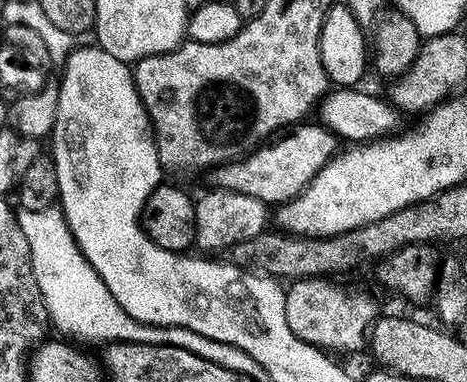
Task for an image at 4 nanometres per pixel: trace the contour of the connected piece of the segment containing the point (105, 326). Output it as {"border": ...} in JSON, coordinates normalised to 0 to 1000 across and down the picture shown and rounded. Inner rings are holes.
{"border":[[[39,545],[34,563],[49,615],[58,615],[58,647],[66,647],[66,699],[96,785],[96,806],[105,814],[111,859],[141,872],[131,877],[165,898],[281,893],[289,903],[413,903],[413,914],[456,914],[456,903],[439,903],[439,893],[422,893],[422,882],[396,882],[396,872],[353,872],[353,851],[308,851],[274,830],[255,793],[246,793],[238,762],[229,762],[221,730],[212,730],[195,688],[186,688],[171,647],[156,634],[148,586],[128,552],[86,558]]]}

